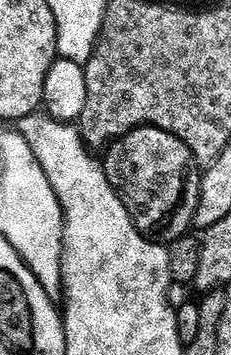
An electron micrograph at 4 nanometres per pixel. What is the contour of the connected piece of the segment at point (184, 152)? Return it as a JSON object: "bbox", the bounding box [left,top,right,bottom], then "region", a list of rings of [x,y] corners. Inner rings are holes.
{"bbox":[101,128,193,242],"region":[[[135,128],[108,144],[105,155],[101,160],[104,173],[125,210],[129,210],[129,218],[138,232],[147,238],[162,237],[167,242],[188,235],[193,224],[189,215],[193,204],[190,199],[183,200],[183,195],[187,192],[187,171],[193,167],[193,161],[189,146],[181,138],[160,128]]]}

